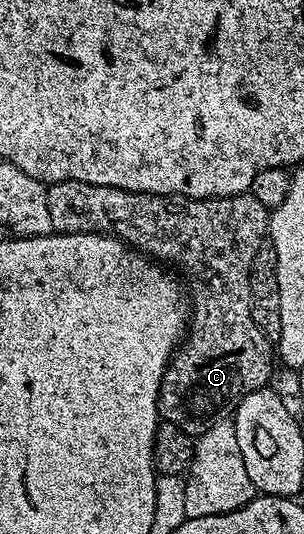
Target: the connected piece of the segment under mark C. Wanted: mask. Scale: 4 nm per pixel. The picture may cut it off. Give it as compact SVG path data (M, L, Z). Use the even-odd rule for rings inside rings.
M76 180L50 185L47 196L49 222L55 232L98 232L101 236L113 236L123 241L126 247L150 256L152 261L167 266L175 264L174 271L181 277L189 297L189 323L179 347L167 363L161 382L159 414L166 423L198 438L214 424L230 421L247 394L272 383L273 344L253 318L249 286L253 258L257 250L264 247L269 236L269 208L260 197L246 191L236 196L218 196L212 200L189 200L178 196L130 192Z

